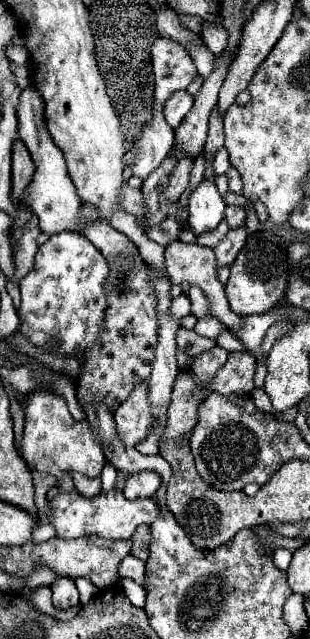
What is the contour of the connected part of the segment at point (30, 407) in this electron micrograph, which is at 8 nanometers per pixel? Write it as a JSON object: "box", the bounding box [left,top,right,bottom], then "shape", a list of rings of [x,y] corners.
{"box":[19,389,107,477],"shape":[[[47,389],[27,393],[23,411],[25,411],[25,427],[23,427],[23,439],[19,443],[19,451],[31,469],[39,473],[49,473],[53,477],[61,477],[63,473],[67,475],[83,473],[87,477],[101,475],[101,469],[107,463],[103,455],[103,447],[95,439],[89,421],[77,423],[71,417],[63,395],[55,395],[53,391]]]}

